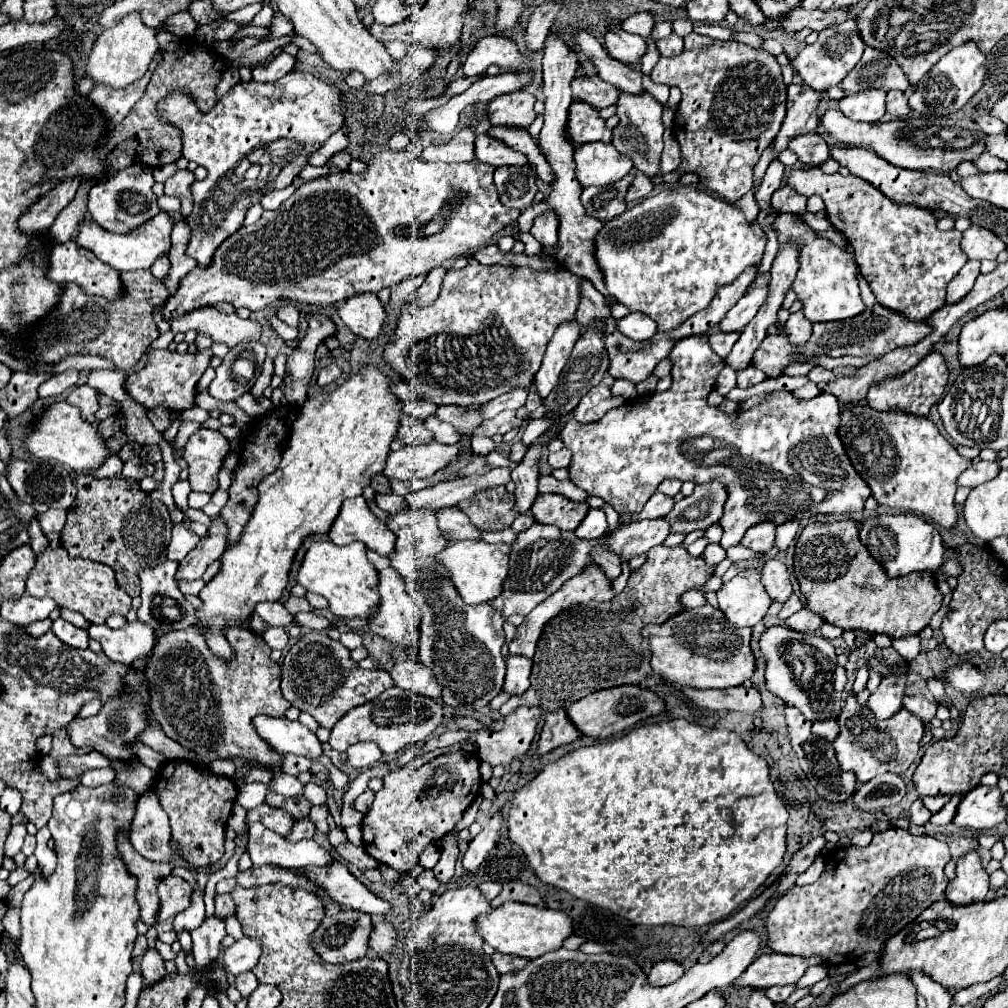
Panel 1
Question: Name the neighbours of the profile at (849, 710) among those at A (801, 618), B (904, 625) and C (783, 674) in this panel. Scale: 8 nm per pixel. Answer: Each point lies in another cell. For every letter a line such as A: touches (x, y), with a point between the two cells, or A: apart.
A: apart
B: apart
C: touches (838, 723)

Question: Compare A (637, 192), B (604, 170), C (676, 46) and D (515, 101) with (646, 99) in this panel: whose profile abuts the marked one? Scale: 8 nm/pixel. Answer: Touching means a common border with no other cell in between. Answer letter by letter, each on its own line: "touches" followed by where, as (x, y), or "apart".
A: touches (644, 173)
B: touches (622, 153)
C: apart
D: apart

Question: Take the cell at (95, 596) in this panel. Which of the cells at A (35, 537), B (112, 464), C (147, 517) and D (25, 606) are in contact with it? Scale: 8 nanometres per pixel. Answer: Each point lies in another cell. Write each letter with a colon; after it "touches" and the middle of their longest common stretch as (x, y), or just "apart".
A: touches (43, 551)
B: apart
C: touches (101, 563)
D: touches (42, 597)

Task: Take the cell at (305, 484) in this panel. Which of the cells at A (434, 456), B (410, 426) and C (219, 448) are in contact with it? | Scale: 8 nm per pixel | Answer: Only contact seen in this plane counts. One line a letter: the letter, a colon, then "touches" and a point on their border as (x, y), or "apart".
A: touches (386, 461)
B: touches (399, 426)
C: apart

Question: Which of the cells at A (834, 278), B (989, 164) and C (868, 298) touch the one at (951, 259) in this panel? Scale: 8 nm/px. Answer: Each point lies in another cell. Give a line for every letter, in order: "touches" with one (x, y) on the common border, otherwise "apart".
A: touches (855, 260)
B: apart
C: touches (868, 284)

